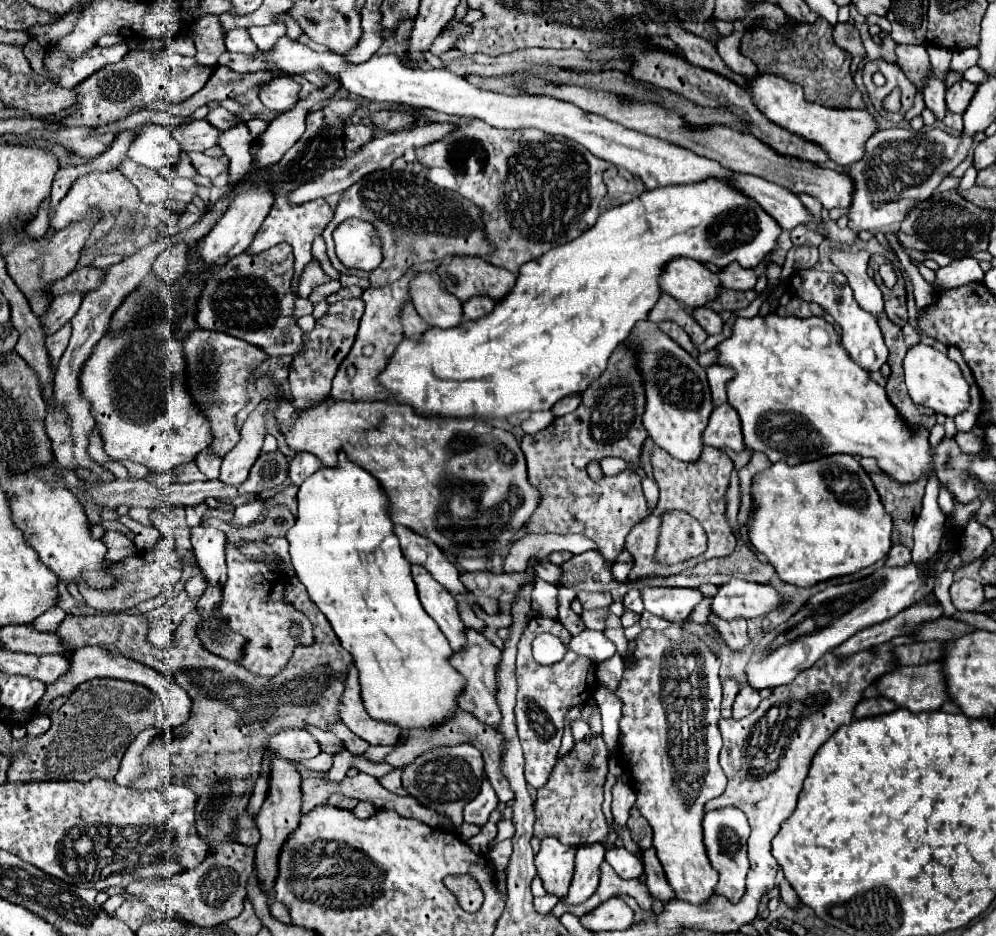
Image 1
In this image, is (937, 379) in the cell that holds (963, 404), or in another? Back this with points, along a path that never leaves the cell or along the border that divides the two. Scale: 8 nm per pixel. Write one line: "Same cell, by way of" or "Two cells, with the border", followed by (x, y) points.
Same cell, by way of (957, 403), (948, 381)

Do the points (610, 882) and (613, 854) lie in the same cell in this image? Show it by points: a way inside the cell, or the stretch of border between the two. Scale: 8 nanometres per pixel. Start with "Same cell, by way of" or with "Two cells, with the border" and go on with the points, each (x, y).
Two cells, with the border (604, 861), (608, 862), (613, 867), (613, 870), (622, 879), (637, 879)

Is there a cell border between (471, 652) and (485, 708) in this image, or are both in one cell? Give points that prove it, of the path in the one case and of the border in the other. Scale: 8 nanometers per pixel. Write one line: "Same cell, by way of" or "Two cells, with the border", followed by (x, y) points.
Same cell, by way of (480, 686)

